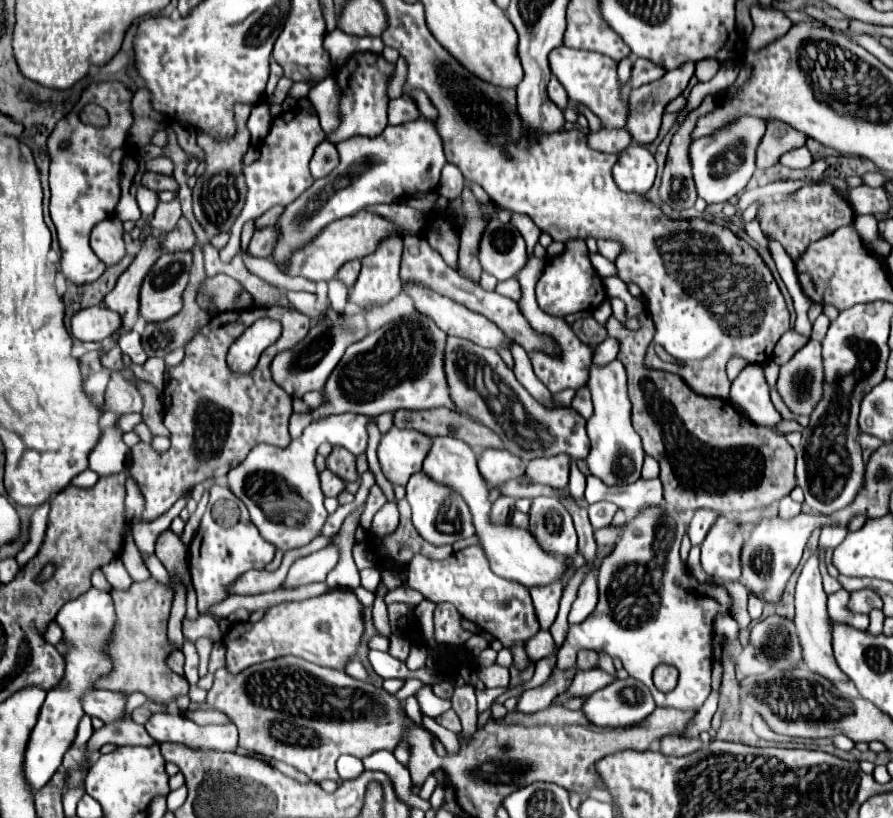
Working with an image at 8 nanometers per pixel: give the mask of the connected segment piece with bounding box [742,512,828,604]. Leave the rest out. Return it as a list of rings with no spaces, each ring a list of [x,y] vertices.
[[[800,512],[792,520],[782,520],[782,518],[774,516],[768,520],[764,518],[760,524],[756,524],[750,540],[746,542],[746,546],[742,550],[742,580],[744,580],[746,588],[750,588],[762,600],[768,600],[772,604],[778,602],[792,570],[796,570],[796,566],[802,558],[802,552],[804,552],[804,546],[806,546],[810,534],[814,532],[814,528],[824,528],[824,524],[828,524],[828,520],[824,520],[824,516],[812,516],[812,514],[804,514],[804,512]]]

